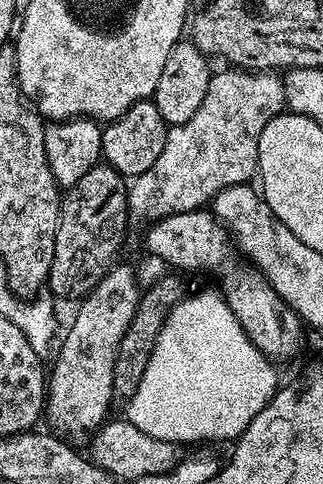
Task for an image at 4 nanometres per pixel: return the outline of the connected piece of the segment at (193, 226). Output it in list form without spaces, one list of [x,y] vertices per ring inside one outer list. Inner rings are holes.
[[[212,210],[175,213],[165,219],[150,222],[148,227],[145,247],[151,254],[158,255],[163,262],[173,266],[170,268],[178,272],[206,271],[221,282],[219,290],[224,295],[231,313],[235,313],[239,325],[247,333],[249,342],[254,343],[270,360],[289,359],[300,349],[303,330],[301,320],[281,300],[279,293],[271,289],[265,276],[256,267],[243,261],[229,232],[214,217]]]

